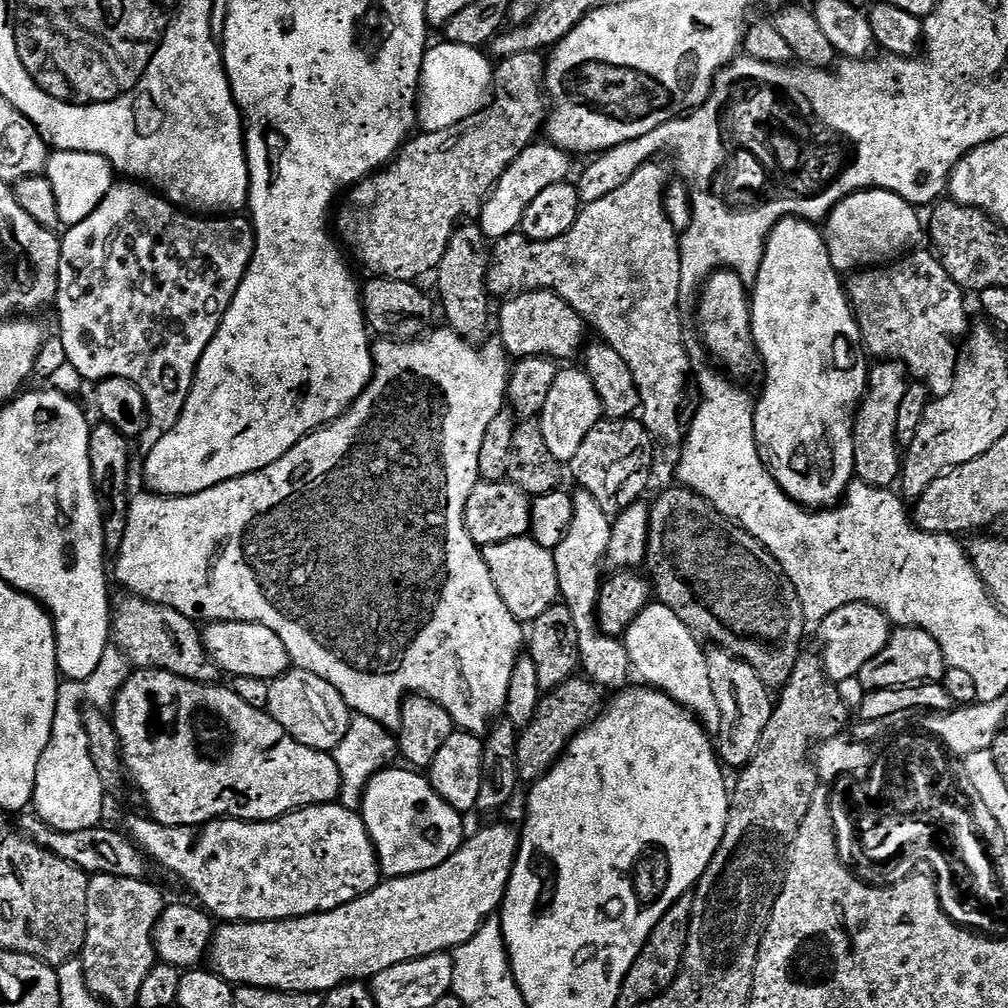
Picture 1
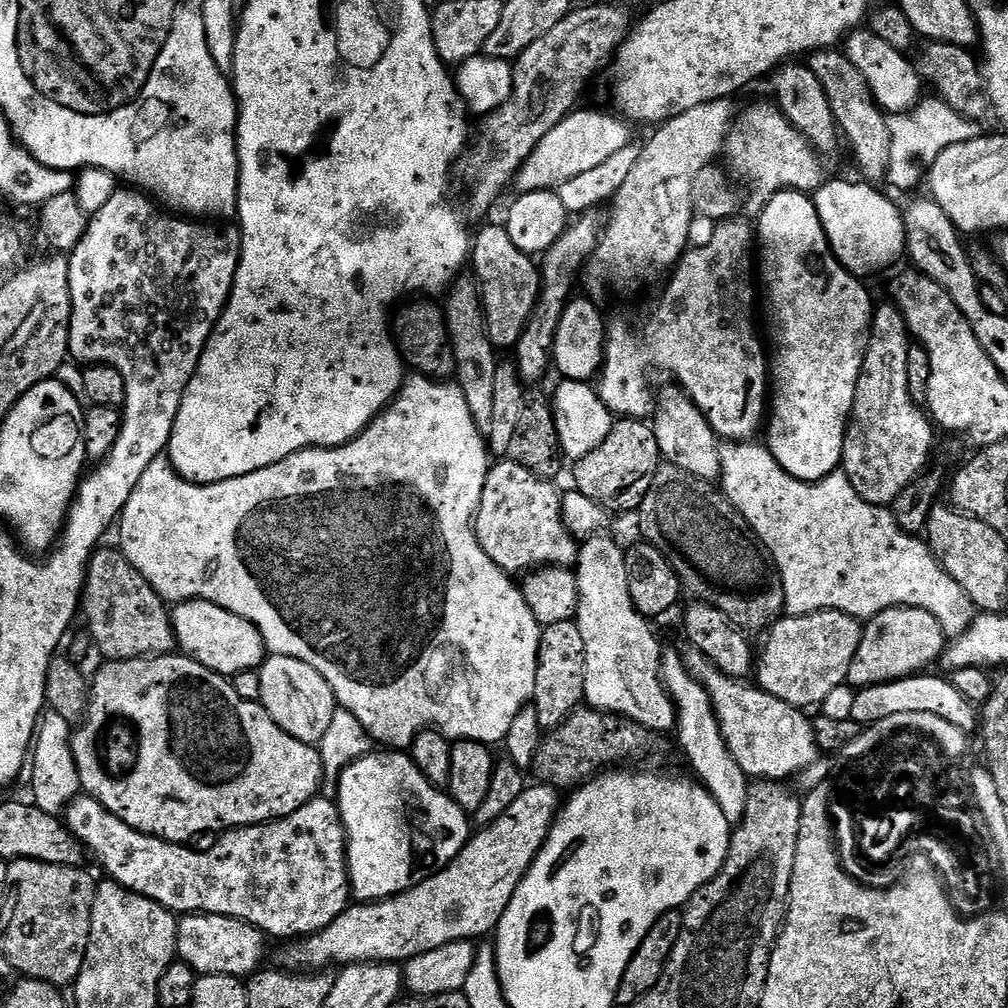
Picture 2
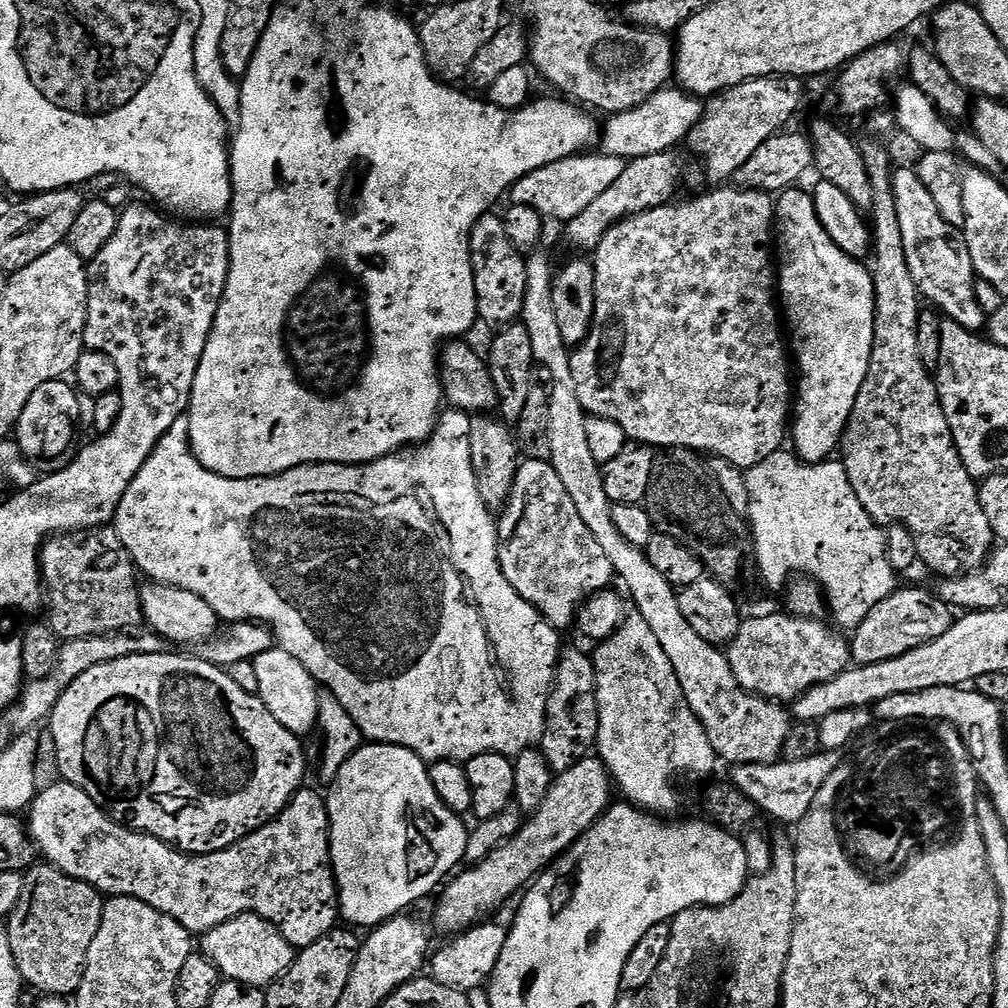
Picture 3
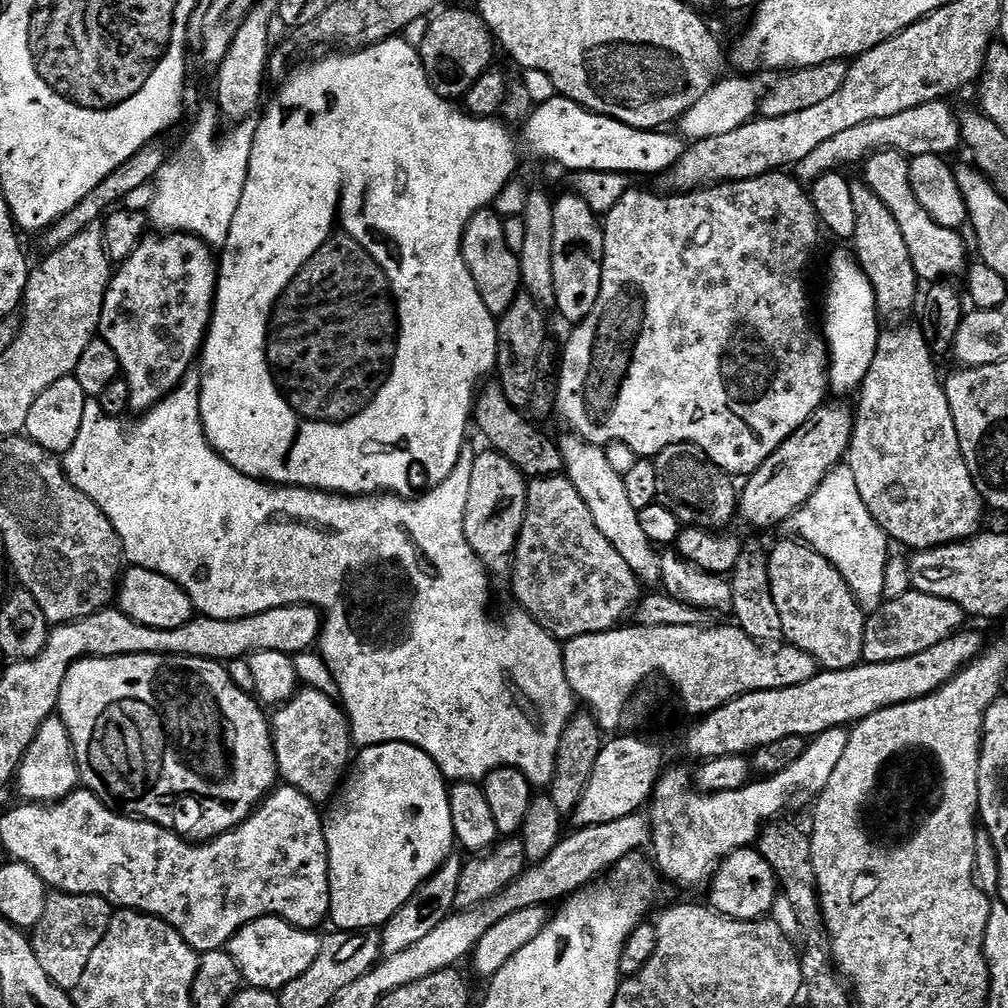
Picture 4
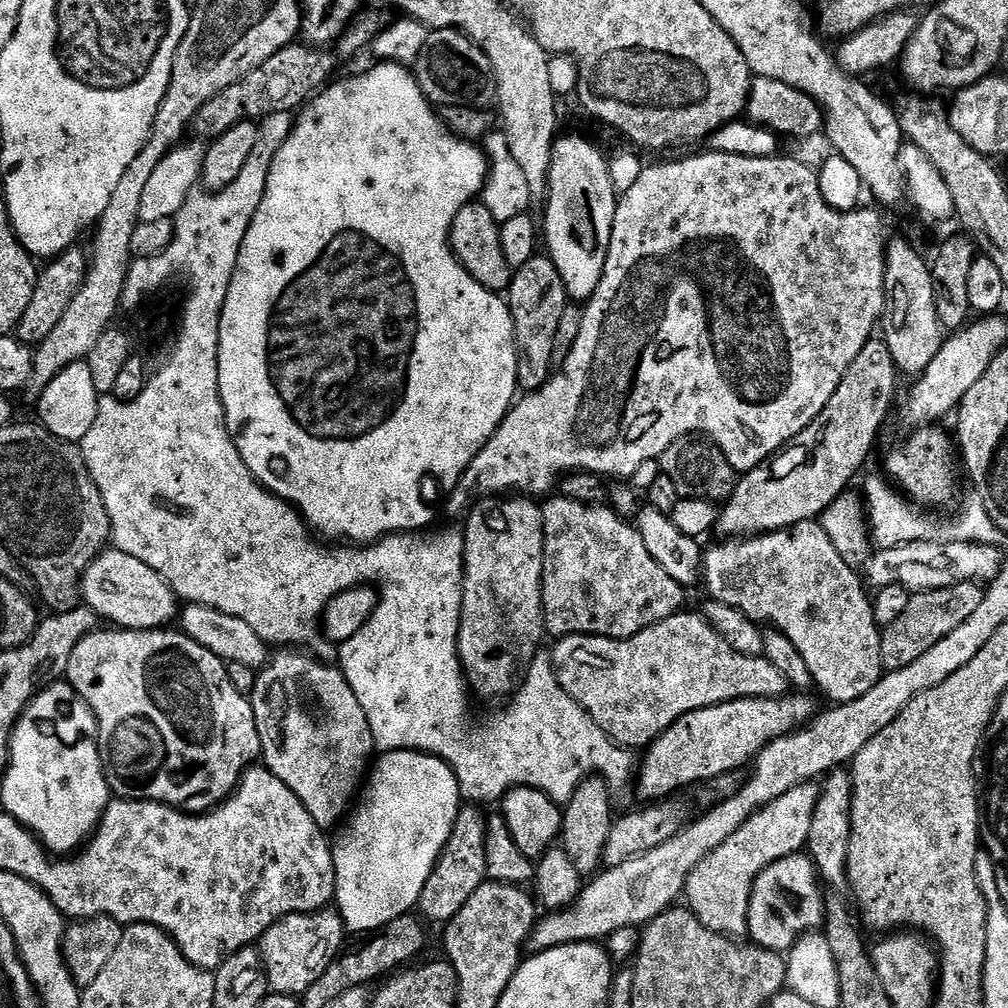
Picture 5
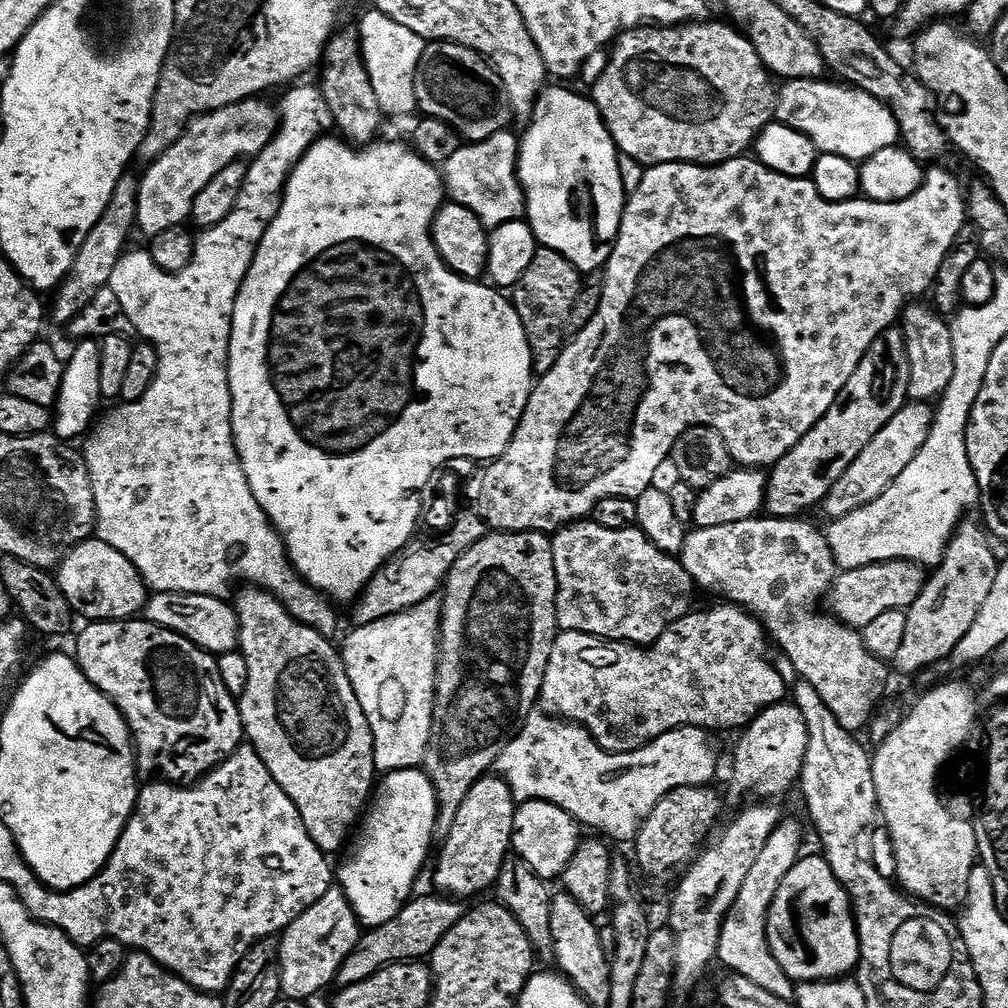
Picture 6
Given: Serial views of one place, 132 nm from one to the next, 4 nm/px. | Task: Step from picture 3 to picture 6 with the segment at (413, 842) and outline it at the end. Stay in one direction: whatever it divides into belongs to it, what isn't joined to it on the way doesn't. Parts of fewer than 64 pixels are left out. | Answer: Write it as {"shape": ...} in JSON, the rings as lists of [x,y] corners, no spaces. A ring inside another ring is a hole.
{"shape":[[[423,767],[390,772],[379,781],[347,849],[348,857],[340,868],[338,864],[339,891],[348,899],[365,929],[390,922],[408,903],[413,895],[412,887],[428,860],[439,815],[436,791]]]}

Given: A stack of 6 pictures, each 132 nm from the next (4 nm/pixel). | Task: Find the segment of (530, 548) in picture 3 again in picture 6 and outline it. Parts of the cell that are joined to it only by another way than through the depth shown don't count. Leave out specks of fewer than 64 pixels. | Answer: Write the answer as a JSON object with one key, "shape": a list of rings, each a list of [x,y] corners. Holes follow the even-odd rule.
{"shape":[[[595,522],[567,524],[551,537],[554,554],[556,591],[556,627],[560,632],[581,632],[601,640],[633,646],[651,646],[674,622],[693,611],[692,595],[698,592],[690,574],[677,557],[666,554],[646,538],[639,527],[606,530]]]}

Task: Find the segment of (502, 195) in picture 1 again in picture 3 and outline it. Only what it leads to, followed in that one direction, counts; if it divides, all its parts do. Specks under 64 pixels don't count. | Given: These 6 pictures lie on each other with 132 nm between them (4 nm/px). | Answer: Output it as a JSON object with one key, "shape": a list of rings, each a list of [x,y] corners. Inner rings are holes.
{"shape":[[[672,86],[665,87],[637,108],[607,117],[608,125],[602,128],[603,151],[610,156],[621,156],[625,162],[659,152],[672,152],[675,144],[683,145],[687,141],[705,111],[705,105],[697,97]]]}

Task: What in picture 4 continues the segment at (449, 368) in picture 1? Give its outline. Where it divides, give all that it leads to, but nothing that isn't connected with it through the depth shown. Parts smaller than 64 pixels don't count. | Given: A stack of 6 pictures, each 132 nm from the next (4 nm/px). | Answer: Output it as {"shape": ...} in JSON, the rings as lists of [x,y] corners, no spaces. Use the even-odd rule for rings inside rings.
{"shape":[[[196,374],[185,376],[169,396],[143,413],[137,419],[140,421],[129,432],[123,419],[108,416],[106,410],[102,410],[99,399],[89,398],[86,410],[82,410],[82,427],[78,430],[78,438],[74,438],[74,446],[63,453],[64,472],[72,479],[73,486],[87,494],[106,514],[106,518],[110,518],[124,547],[125,557],[129,561],[132,559],[131,563],[135,567],[149,568],[173,580],[191,598],[193,609],[202,616],[219,620],[241,620],[297,602],[320,609],[322,631],[318,649],[324,655],[324,664],[340,691],[339,699],[344,711],[348,713],[348,723],[352,725],[352,742],[357,749],[386,742],[409,744],[422,749],[452,782],[482,782],[494,770],[516,768],[533,786],[551,785],[556,776],[556,755],[560,750],[562,736],[577,711],[578,701],[572,695],[572,687],[566,678],[561,641],[551,636],[537,620],[533,620],[523,610],[516,610],[509,624],[495,620],[488,613],[490,573],[478,554],[474,554],[464,533],[466,498],[470,498],[468,471],[452,472],[450,478],[439,481],[435,485],[437,488],[421,500],[391,494],[341,496],[318,492],[315,488],[273,486],[255,476],[242,474],[214,451],[204,434],[204,423],[200,417],[201,381],[201,377]]]}

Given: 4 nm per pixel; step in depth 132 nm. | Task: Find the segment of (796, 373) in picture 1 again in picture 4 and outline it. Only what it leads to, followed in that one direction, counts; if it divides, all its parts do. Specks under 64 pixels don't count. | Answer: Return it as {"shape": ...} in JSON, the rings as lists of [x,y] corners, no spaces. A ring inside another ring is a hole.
{"shape":[[[840,252],[828,264],[822,335],[828,342],[828,383],[833,393],[848,396],[863,384],[880,341],[882,317],[876,310],[874,286],[851,255]]]}

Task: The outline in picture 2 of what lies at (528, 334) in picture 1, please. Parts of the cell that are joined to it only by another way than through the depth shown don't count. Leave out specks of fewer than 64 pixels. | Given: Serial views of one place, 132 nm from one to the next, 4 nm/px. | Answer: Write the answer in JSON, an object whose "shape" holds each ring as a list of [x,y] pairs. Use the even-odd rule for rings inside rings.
{"shape":[[[492,224],[480,232],[480,240],[475,241],[474,251],[470,256],[471,263],[476,263],[475,277],[482,285],[483,306],[486,320],[489,326],[489,336],[497,349],[511,349],[520,340],[524,328],[531,319],[532,313],[536,311],[536,302],[540,299],[540,269],[534,263],[533,257],[527,256],[510,238],[507,227]]]}

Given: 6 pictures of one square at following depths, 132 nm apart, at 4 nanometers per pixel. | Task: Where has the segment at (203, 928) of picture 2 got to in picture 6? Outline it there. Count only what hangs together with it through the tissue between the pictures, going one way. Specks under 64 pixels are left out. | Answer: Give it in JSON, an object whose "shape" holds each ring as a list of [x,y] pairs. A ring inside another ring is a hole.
{"shape":[[[329,894],[314,902],[279,937],[281,993],[290,1000],[311,1001],[311,996],[318,995],[328,983],[335,981],[340,967],[360,945],[361,935],[360,920],[343,894]]]}

